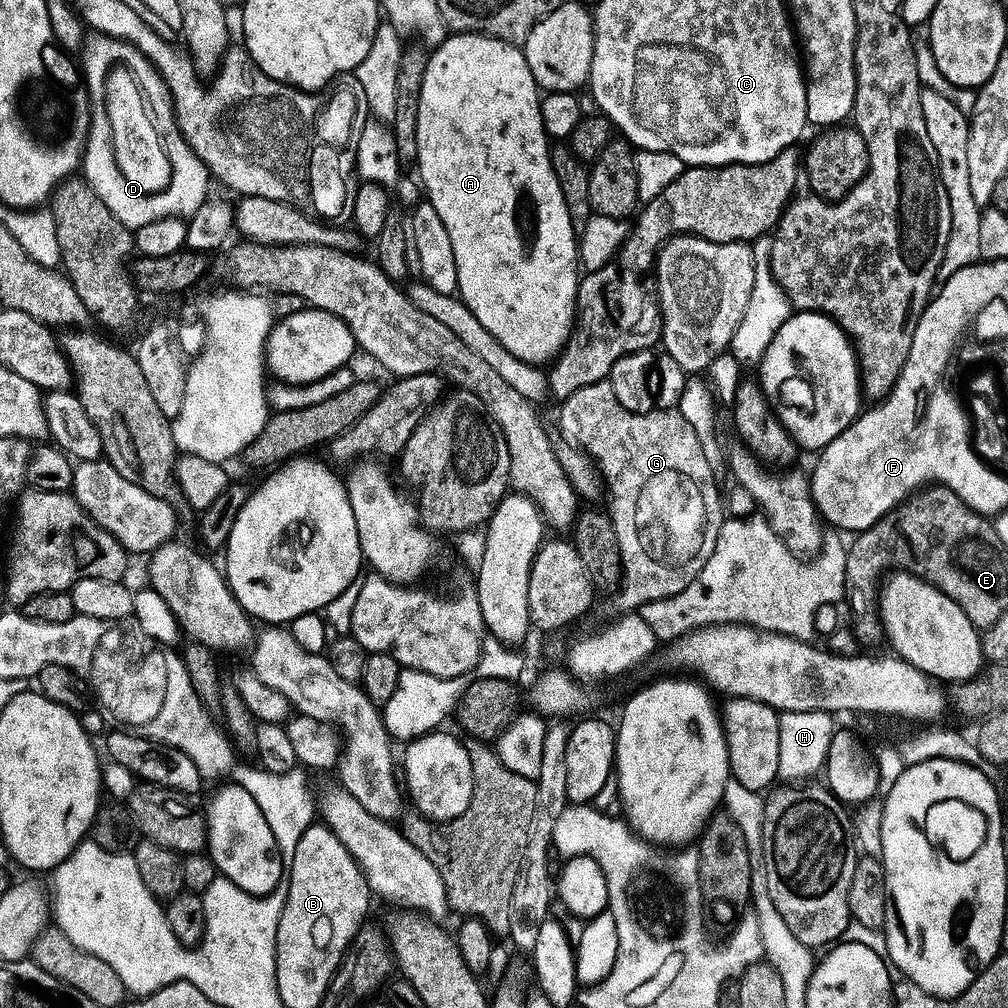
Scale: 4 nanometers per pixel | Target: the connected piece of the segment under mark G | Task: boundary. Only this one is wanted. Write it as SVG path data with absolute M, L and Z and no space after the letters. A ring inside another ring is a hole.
M607 383L578 390L569 400L563 401L561 408L564 408L560 412L561 430L594 461L606 489L606 500L608 496L606 511L618 534L624 567L615 593L618 613L636 614L647 604L675 600L688 589L690 582L698 578L698 574L702 574L706 562L710 562L710 554L714 554L714 546L718 546L718 534L726 519L720 488L716 485L717 469L706 458L694 426L686 422L679 410L653 410L637 416L621 406Z

